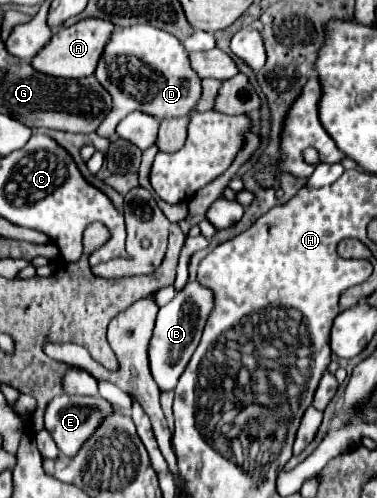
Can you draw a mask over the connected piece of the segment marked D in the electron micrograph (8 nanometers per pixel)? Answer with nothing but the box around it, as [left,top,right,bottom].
[94,23,202,137]

